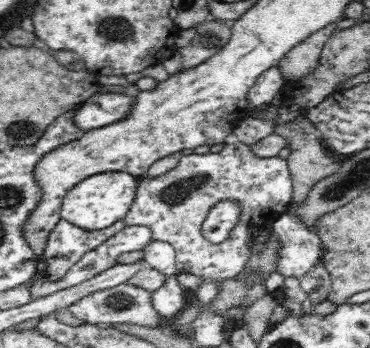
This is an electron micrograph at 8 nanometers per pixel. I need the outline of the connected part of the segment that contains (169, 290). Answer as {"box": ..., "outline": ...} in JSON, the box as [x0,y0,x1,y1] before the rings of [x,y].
{"box":[151,276,190,320],"outline":[[[175,276],[168,277],[162,287],[159,287],[151,295],[154,309],[166,320],[178,317],[190,304],[184,297],[183,289]]]}

